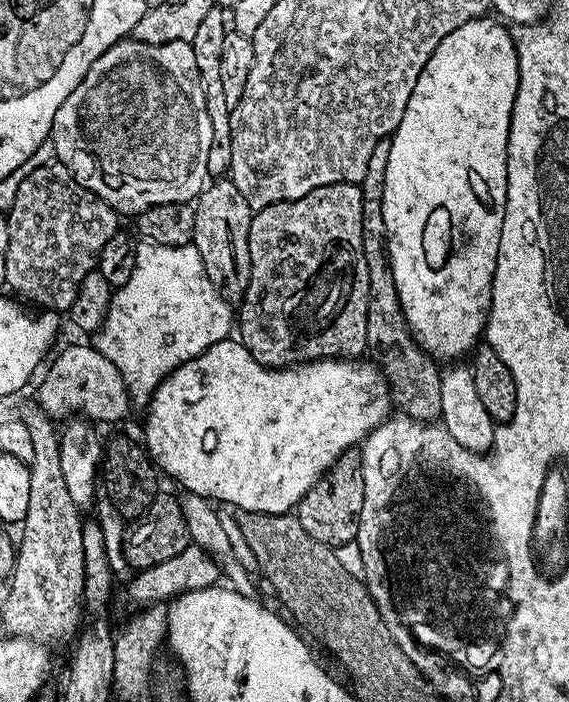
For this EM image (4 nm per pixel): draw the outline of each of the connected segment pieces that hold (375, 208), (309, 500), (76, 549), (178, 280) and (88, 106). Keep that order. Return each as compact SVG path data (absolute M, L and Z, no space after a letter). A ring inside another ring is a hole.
M391 139L380 140L374 146L374 154L370 154L370 162L366 166L366 178L360 183L362 190L362 254L366 258L366 270L370 274L370 294L368 295L368 313L366 314L366 334L368 347L380 351L378 367L388 380L388 391L392 393L392 403L403 415L413 420L432 422L439 417L442 410L442 386L440 385L441 365L427 352L420 349L420 343L413 338L408 322L404 317L404 308L400 305L398 290L394 286L394 274L388 261L388 235L382 218L382 190L386 182L386 162L390 154Z
M349 450L334 461L320 481L301 498L294 509L294 515L302 522L302 530L306 530L310 538L318 538L318 542L336 550L339 544L351 545L355 541L360 529L363 497L362 458L359 451Z
M32 406L22 413L22 419L30 430L30 439L34 446L34 456L27 463L30 470L30 507L26 509L26 518L19 529L16 565L11 575L10 587L4 601L4 628L8 636L26 636L39 638L44 642L60 640L76 628L76 619L84 604L84 551L82 534L85 521L80 520L81 507L70 498L70 486L66 486L66 474L62 474L60 457L60 432L55 428L53 417L46 415L38 406Z
M151 242L135 245L136 265L130 280L117 287L112 293L112 301L104 319L104 325L95 333L94 347L114 366L128 387L128 395L133 405L144 406L156 393L156 388L178 366L202 354L210 346L229 339L234 328L234 312L220 291L210 282L202 266L202 254L194 245L162 246Z
M133 38L119 40L110 50L106 50L90 66L90 70L84 76L84 80L58 106L58 114L54 114L50 139L56 148L55 159L69 168L72 177L84 188L89 188L95 196L105 200L117 214L132 212L139 214L154 206L163 204L186 204L195 201L206 187L209 179L208 167L206 166L206 154L210 154L210 114L206 110L206 98L204 88L200 85L200 71L198 62L194 62L194 50L191 43L186 41L168 41L164 45L148 45L146 42Z

